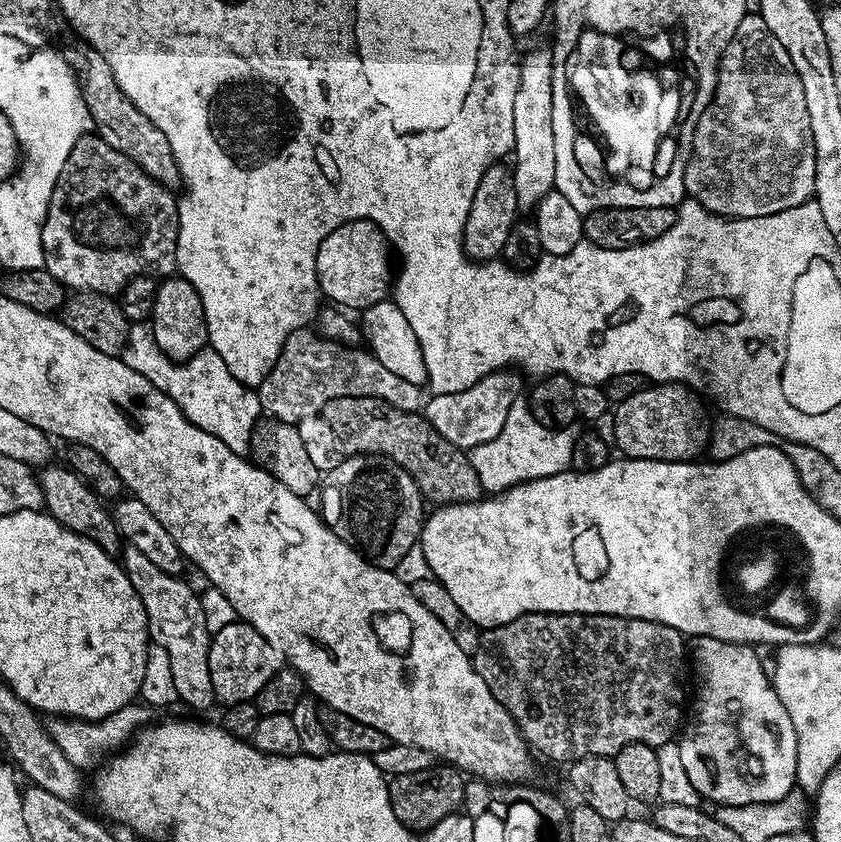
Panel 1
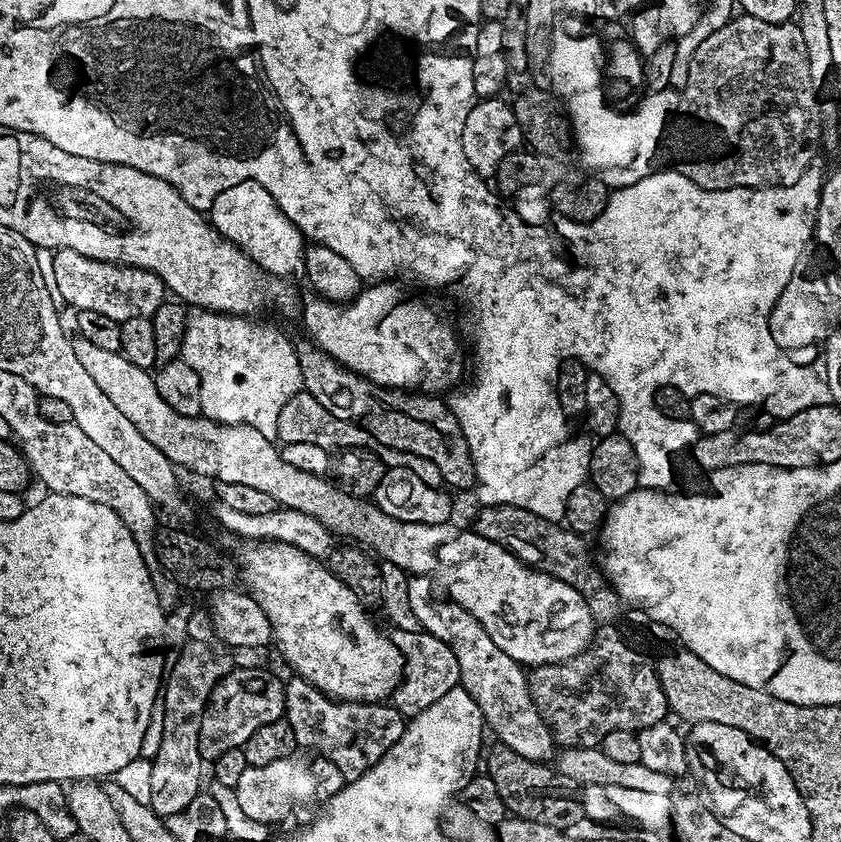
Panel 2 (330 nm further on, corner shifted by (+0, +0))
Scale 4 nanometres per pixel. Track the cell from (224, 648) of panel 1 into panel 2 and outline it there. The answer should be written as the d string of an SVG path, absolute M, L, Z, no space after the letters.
M233 667L232 671L220 679L218 686L214 686L202 714L202 726L198 730L201 760L211 762L226 754L226 750L243 748L246 738L250 738L258 726L266 726L266 722L274 722L283 717L285 681L268 671L267 667Z

